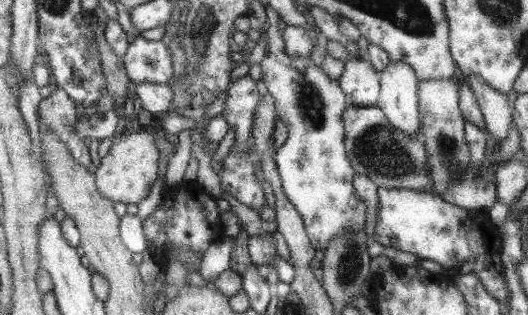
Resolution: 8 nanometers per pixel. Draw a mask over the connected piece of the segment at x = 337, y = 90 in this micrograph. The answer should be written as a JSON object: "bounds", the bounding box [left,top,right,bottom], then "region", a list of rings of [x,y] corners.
{"bounds":[259,25,366,251],"region":[[[276,25],[270,31],[266,31],[265,35],[268,47],[259,64],[263,76],[261,81],[268,88],[268,94],[275,100],[277,117],[288,127],[289,132],[284,145],[277,151],[274,162],[282,180],[282,190],[303,217],[312,247],[324,251],[332,240],[342,236],[344,230],[354,232],[364,230],[362,226],[366,227],[366,205],[360,201],[358,193],[352,187],[355,167],[350,165],[351,158],[344,151],[342,115],[346,112],[349,100],[339,86],[339,81],[330,79],[311,57],[292,58],[286,53],[286,42]]]}

